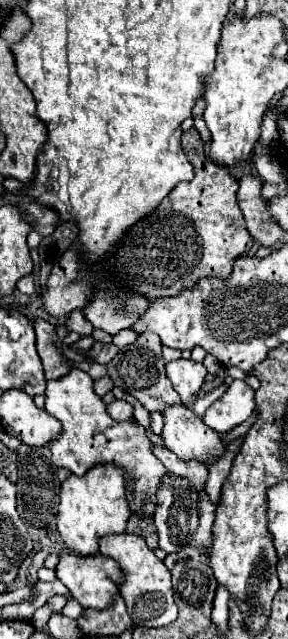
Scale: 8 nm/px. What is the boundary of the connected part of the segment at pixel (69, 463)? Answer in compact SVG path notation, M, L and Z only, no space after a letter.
M71 369L67 375L63 375L63 379L47 381L45 411L63 425L61 435L49 443L51 459L57 467L65 467L75 475L83 475L87 473L87 469L99 463L113 461L135 475L137 489L133 497L129 497L131 509L143 511L147 515L155 513L157 489L167 469L159 459L155 459L151 451L151 441L141 425L135 425L131 421L117 423L107 415L105 403L101 401L99 395L95 395L93 379L85 371Z

